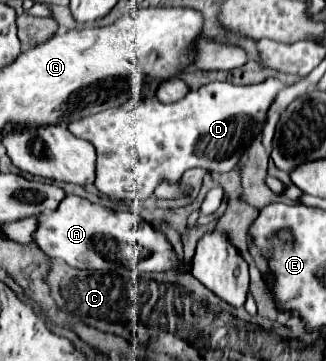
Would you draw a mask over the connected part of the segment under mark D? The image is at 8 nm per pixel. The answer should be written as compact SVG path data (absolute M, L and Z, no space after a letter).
M268 77L256 85L234 85L230 81L214 81L196 91L190 91L182 101L164 105L156 97L148 99L132 99L116 109L106 109L92 117L74 121L68 125L70 133L80 139L90 141L98 153L98 169L96 169L96 189L114 201L130 199L144 201L154 193L154 187L166 179L174 183L182 177L184 171L192 167L202 167L210 173L228 173L240 163L240 155L248 151L248 147L262 135L266 125L268 111L282 89L290 87L282 83L278 77Z

